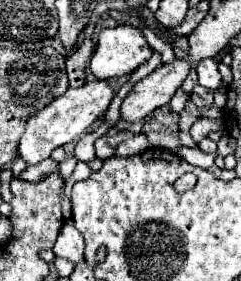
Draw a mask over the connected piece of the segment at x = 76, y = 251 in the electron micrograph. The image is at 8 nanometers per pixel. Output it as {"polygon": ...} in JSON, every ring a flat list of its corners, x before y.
{"polygon":[[72,221,64,223,52,251,56,257,64,257,64,259,72,261,74,265,78,265,84,259,84,237,82,237,82,233,78,233,78,229,74,227]]}

